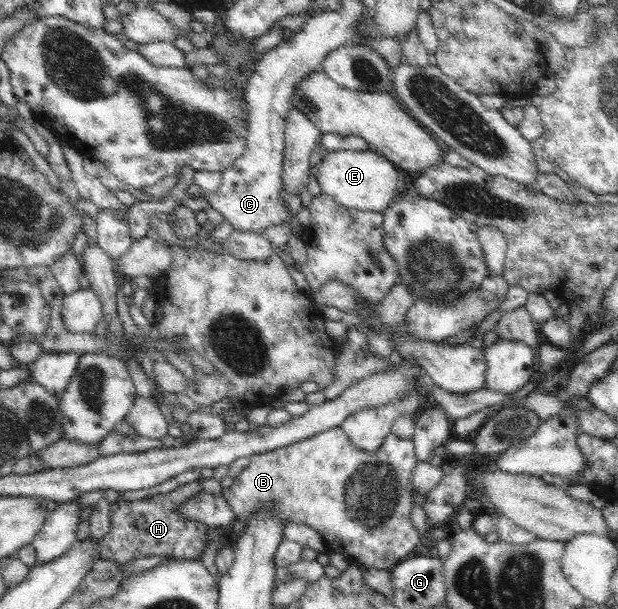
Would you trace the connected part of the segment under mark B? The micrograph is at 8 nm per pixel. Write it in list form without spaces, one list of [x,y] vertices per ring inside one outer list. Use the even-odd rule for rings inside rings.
[[[340,426],[322,431],[321,433],[313,434],[311,437],[277,447],[271,451],[255,454],[249,457],[249,465],[245,467],[237,477],[235,477],[233,484],[223,491],[223,499],[229,504],[233,514],[235,514],[234,528],[240,527],[248,520],[249,516],[252,516],[255,512],[258,512],[261,508],[269,506],[277,512],[277,516],[287,523],[305,524],[313,529],[317,530],[323,541],[325,542],[325,553],[341,553],[348,560],[359,560],[359,565],[364,569],[391,569],[398,561],[405,558],[416,555],[417,547],[422,542],[422,537],[417,532],[417,529],[411,522],[411,507],[413,505],[412,492],[414,485],[412,484],[412,469],[416,467],[417,456],[415,455],[415,444],[412,439],[401,439],[397,437],[393,432],[388,433],[383,443],[379,445],[379,449],[375,453],[367,453],[361,451],[348,440],[347,434],[340,428]]]

